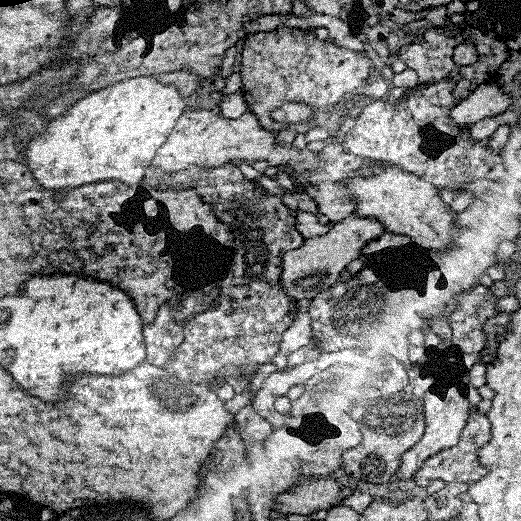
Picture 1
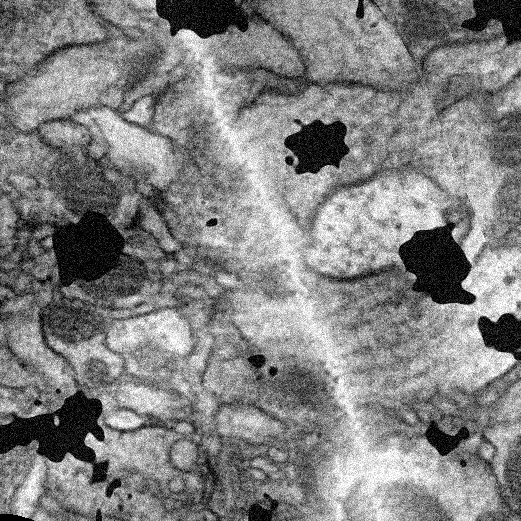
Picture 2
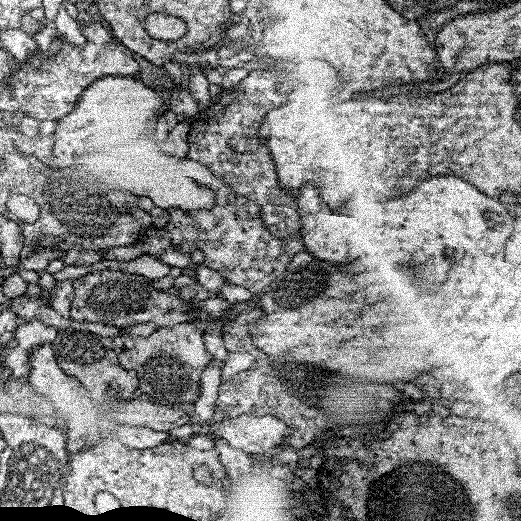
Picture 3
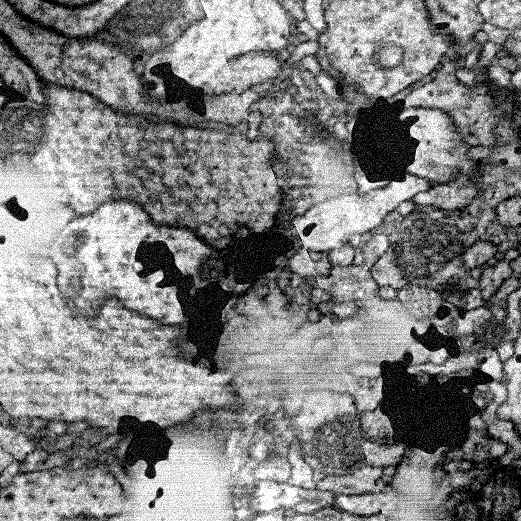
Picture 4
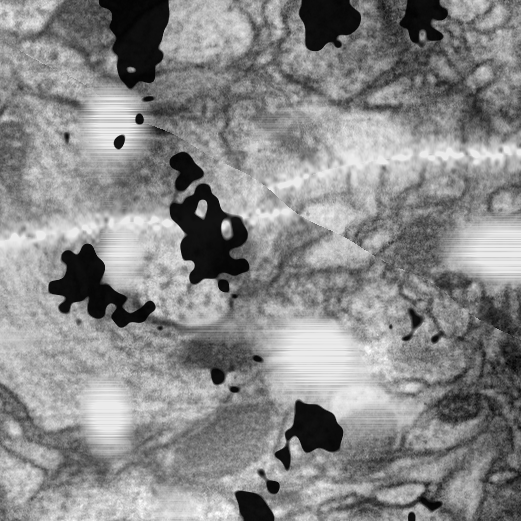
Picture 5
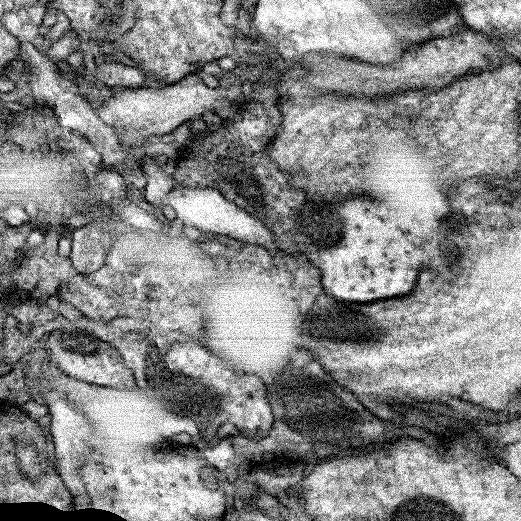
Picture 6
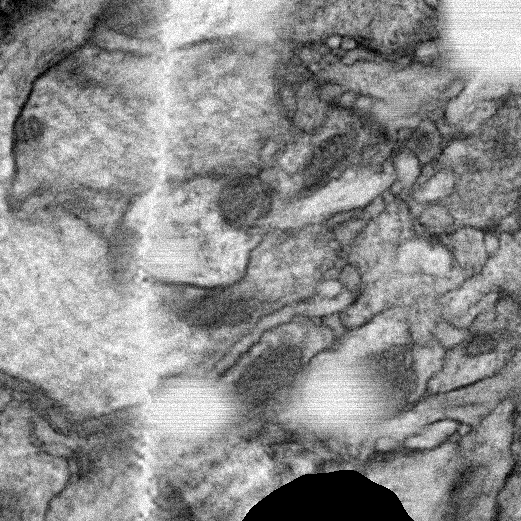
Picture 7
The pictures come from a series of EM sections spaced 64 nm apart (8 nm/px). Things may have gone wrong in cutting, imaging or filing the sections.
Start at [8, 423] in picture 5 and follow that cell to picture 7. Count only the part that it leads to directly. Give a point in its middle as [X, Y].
[209, 503]

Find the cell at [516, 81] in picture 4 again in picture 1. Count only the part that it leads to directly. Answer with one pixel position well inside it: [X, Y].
[489, 101]

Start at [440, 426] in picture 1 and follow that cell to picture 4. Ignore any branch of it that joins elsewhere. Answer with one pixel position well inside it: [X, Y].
[415, 477]

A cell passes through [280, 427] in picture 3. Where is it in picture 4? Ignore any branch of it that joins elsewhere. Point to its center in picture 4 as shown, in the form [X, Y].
[270, 495]

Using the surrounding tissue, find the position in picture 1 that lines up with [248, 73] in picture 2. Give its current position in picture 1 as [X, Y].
[206, 168]

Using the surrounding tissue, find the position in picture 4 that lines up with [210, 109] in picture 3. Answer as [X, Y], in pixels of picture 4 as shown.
[335, 139]

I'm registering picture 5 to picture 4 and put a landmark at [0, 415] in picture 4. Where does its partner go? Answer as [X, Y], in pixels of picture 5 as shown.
[29, 431]

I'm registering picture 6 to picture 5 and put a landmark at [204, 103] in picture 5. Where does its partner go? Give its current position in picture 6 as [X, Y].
[301, 89]

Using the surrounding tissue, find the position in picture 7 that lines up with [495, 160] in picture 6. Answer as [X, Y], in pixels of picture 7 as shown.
[68, 175]

